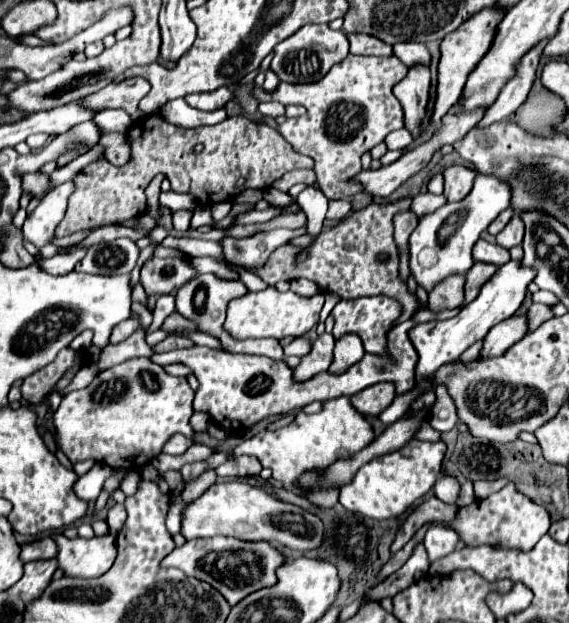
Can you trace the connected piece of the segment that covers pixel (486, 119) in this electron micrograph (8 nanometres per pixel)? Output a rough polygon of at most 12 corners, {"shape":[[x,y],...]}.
{"shape":[[542,47],[524,55],[516,79],[478,127],[508,119],[526,101],[536,79]]}

